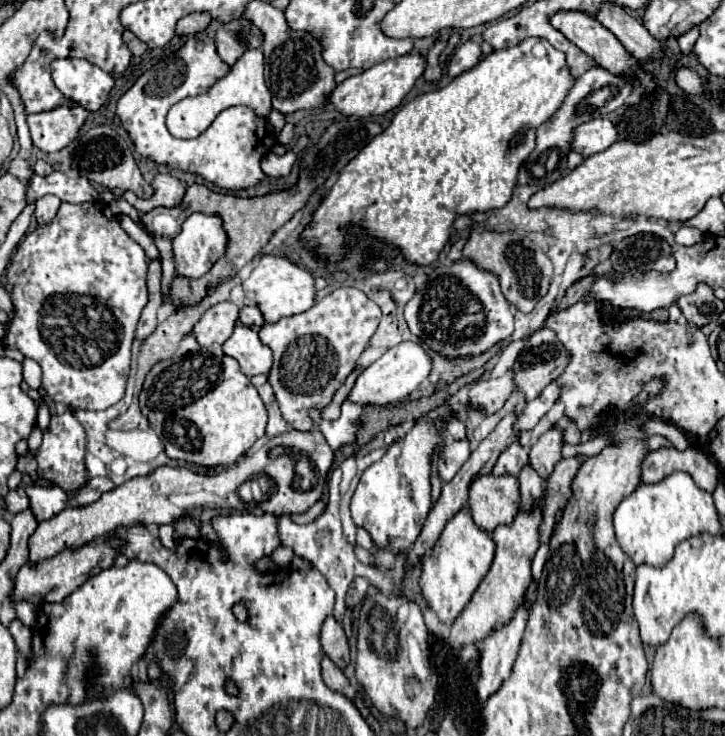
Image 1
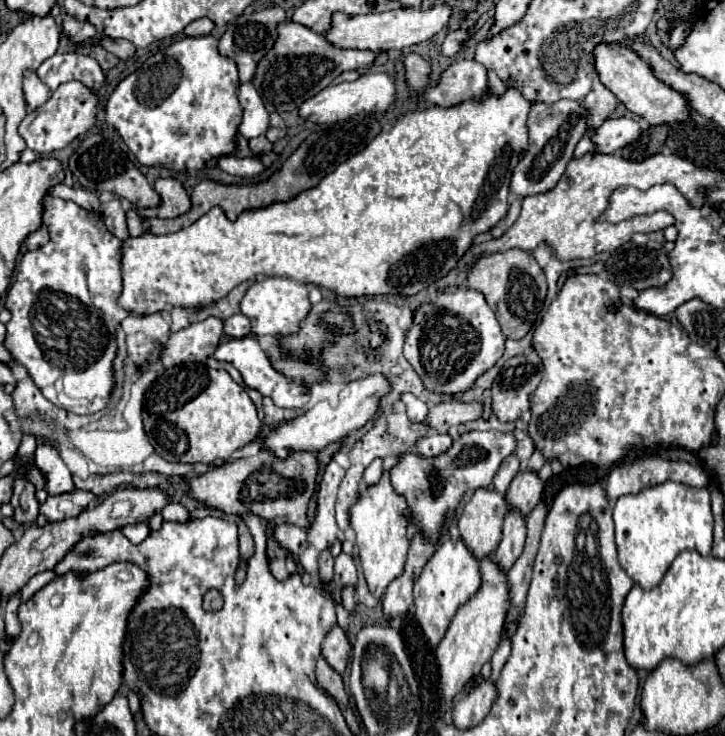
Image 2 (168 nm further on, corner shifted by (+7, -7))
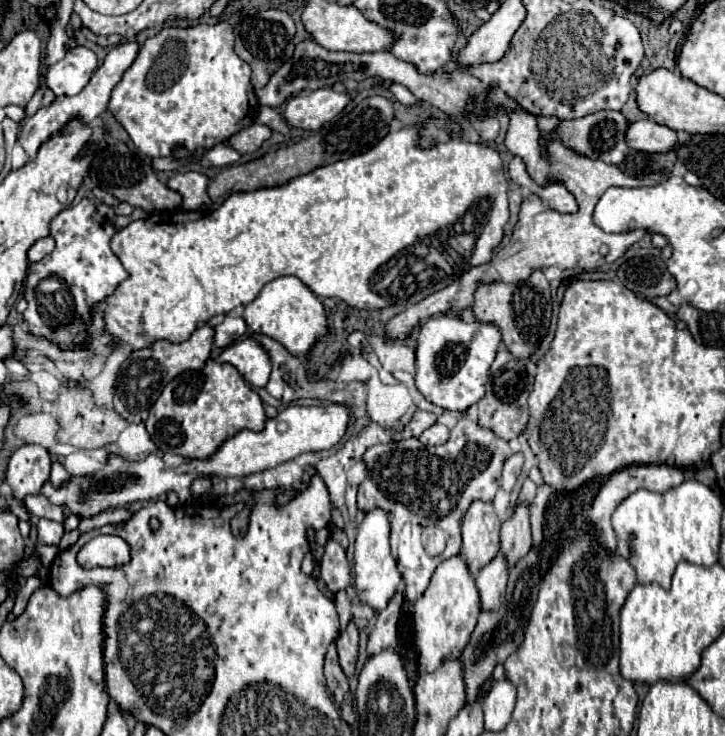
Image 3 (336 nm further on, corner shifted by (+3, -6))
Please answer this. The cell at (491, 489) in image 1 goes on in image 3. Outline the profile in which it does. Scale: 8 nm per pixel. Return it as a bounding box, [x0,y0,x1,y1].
[461,500,501,576]

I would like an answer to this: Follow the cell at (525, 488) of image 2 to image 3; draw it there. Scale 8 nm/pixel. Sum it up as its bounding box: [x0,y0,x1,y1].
[499,506,531,568]

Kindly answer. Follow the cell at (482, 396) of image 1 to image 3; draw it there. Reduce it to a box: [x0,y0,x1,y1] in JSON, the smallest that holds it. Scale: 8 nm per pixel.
[401,410,437,438]

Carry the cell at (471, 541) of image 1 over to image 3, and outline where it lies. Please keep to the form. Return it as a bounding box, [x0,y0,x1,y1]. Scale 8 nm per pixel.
[413,556,481,672]

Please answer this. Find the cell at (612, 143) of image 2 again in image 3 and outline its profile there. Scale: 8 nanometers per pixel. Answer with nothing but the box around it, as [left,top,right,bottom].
[627,118,677,154]

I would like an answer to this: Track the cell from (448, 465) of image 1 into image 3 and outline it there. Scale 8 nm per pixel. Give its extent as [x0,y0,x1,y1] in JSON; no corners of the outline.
[419,422,449,446]

